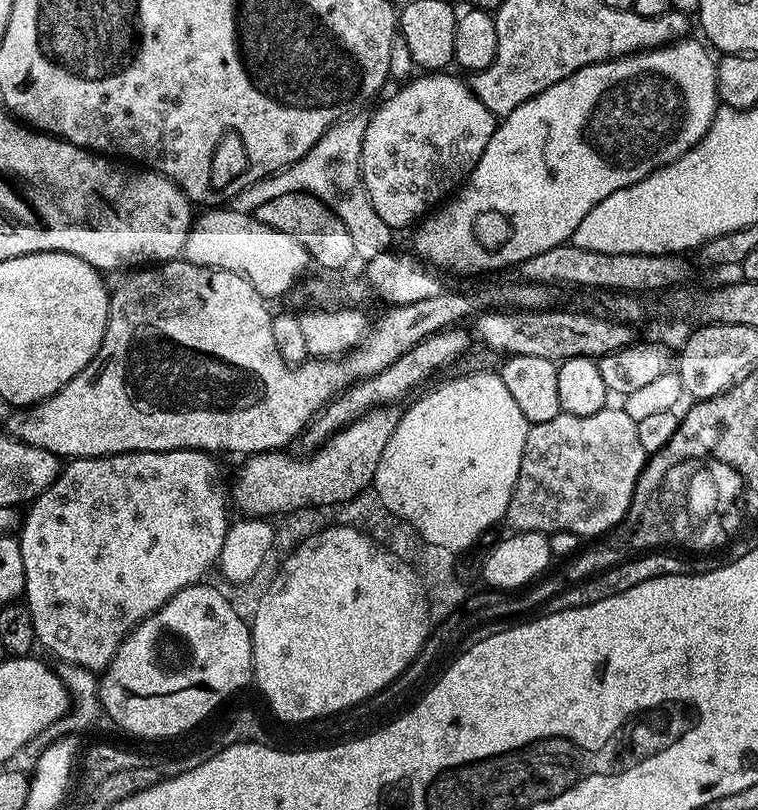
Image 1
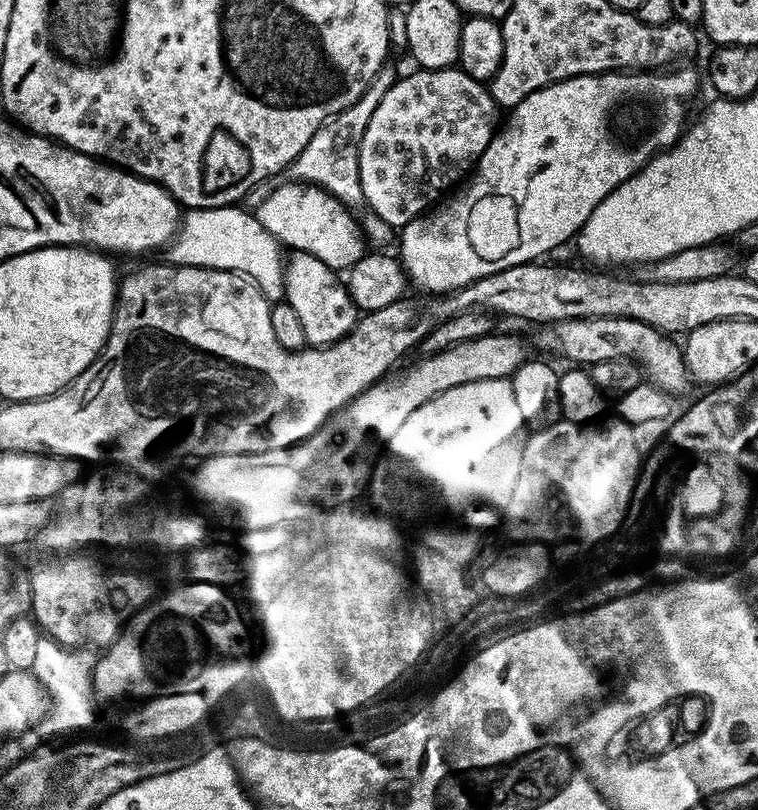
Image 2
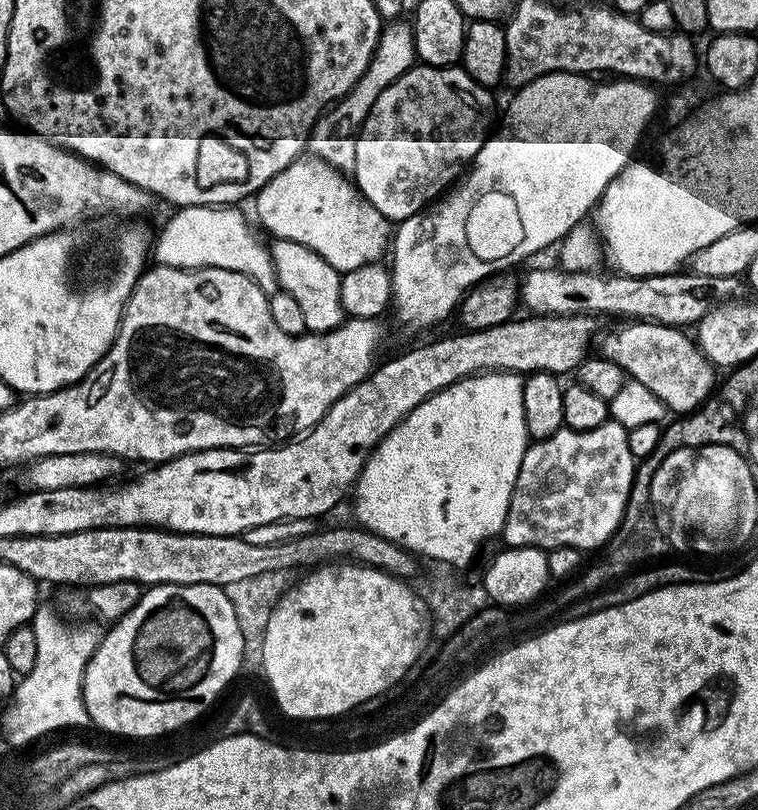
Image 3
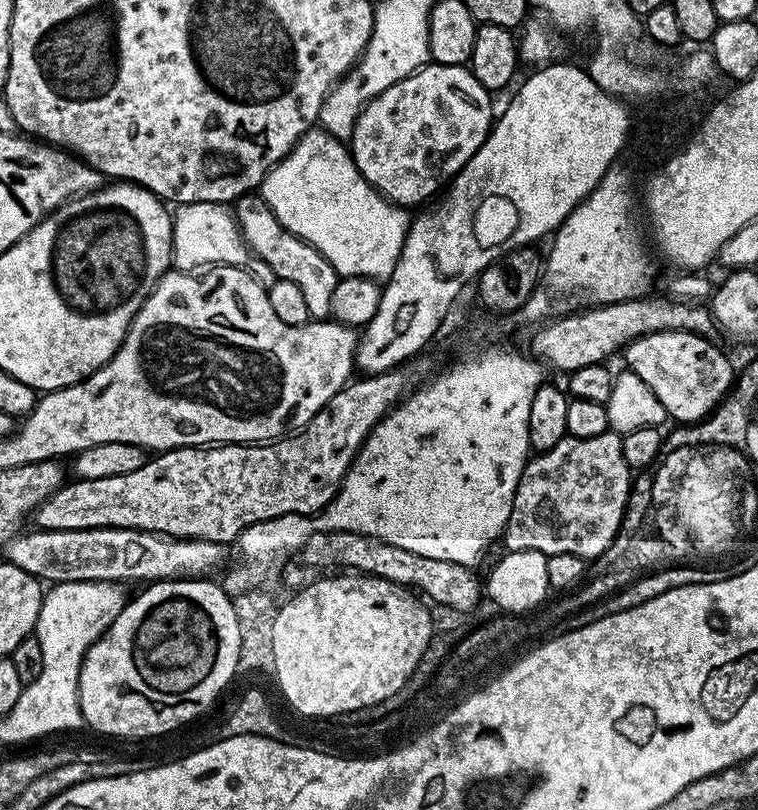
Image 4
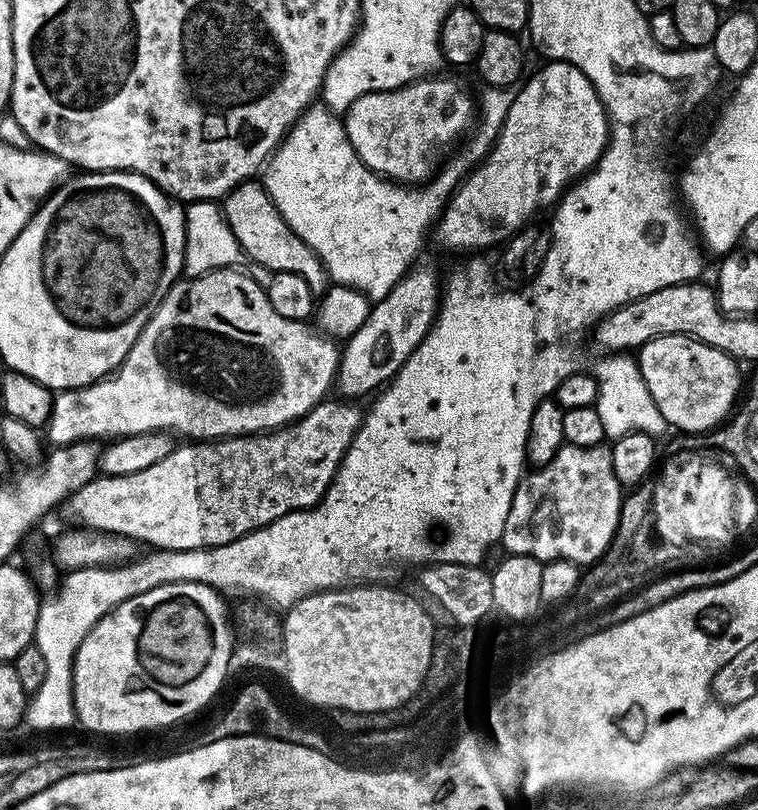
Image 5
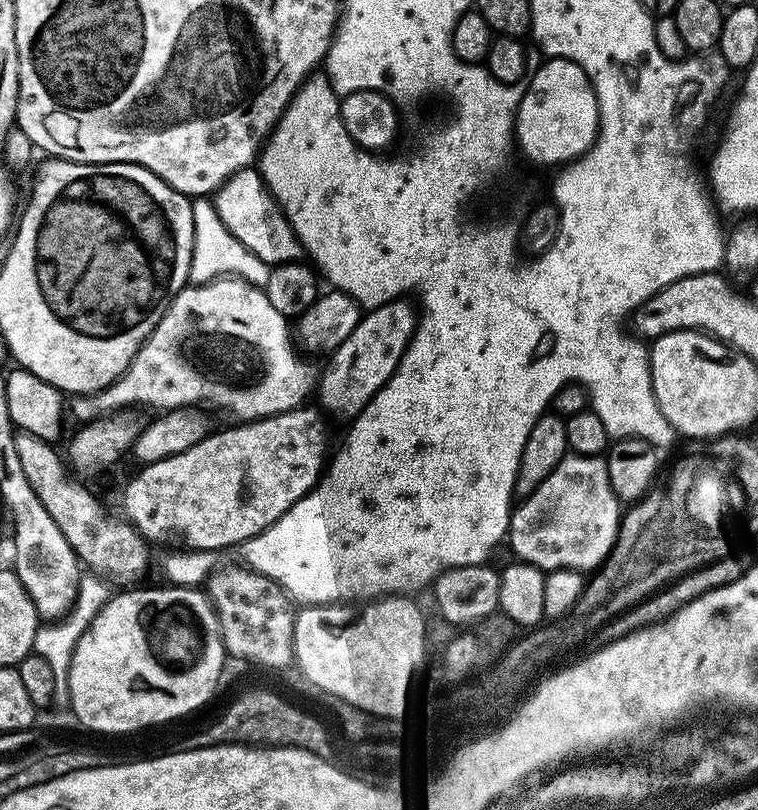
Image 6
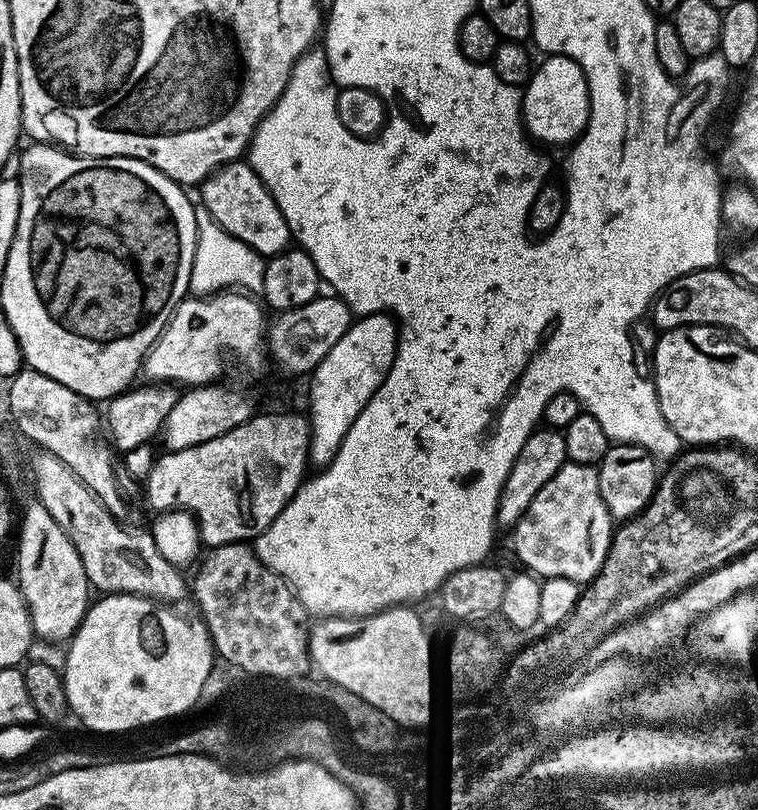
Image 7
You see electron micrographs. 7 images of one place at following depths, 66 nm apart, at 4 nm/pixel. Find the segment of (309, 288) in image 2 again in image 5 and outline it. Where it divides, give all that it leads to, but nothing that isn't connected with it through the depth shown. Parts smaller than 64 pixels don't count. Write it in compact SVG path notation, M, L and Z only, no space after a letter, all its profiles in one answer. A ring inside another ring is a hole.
M259 179L243 180L233 192L229 192L222 201L222 211L224 221L230 226L234 238L238 238L245 257L252 264L262 266L269 274L298 274L313 294L323 293L329 287L330 277L324 263L316 257L314 250L310 250L310 246L306 246L306 242L302 242L302 238L298 238L298 234L294 234L294 230L290 230L286 218L278 214L278 206L274 206Z

